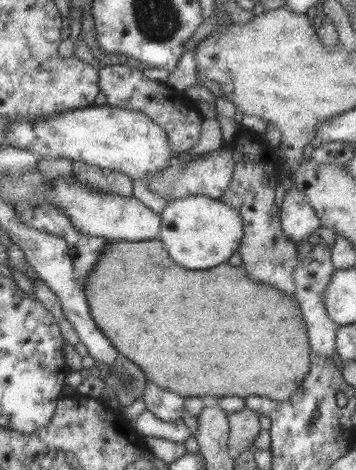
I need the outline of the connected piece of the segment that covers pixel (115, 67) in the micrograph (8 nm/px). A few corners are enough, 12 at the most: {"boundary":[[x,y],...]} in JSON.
{"boundary":[[108,64],[98,89],[112,108],[146,114],[177,156],[200,139],[197,102],[141,68]]}

